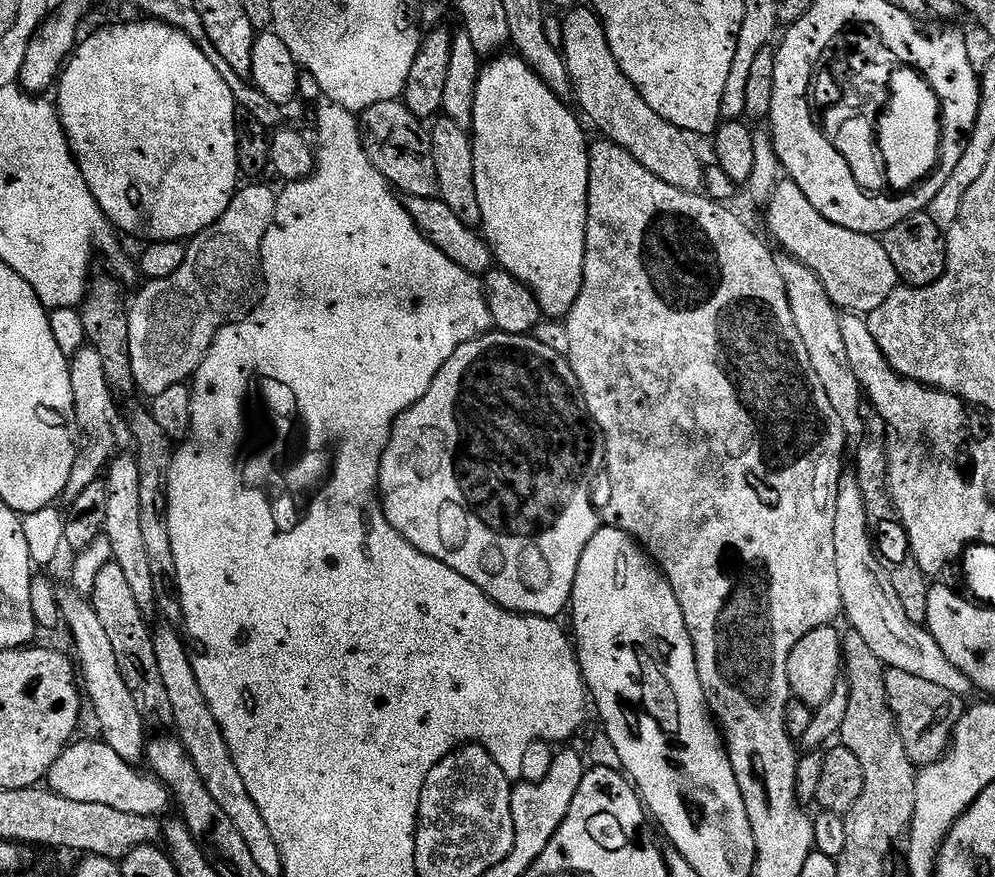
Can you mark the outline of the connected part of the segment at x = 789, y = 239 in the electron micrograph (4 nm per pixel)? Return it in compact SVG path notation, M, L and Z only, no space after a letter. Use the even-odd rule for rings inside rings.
M781 179L767 200L766 208L768 226L777 242L784 246L791 259L809 268L820 279L821 286L837 309L848 314L873 312L897 288L898 277L883 243L876 236L846 230L822 218L793 180Z

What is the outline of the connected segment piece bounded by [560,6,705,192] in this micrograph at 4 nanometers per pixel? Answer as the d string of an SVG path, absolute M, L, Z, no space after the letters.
M577 6L565 11L563 16L562 55L568 67L571 91L576 91L576 100L580 103L579 111L585 117L588 115L604 131L601 133L605 137L646 166L650 174L683 192L700 192L705 165L700 164L695 150L688 145L689 137L666 122L666 118L654 114L654 110L646 106L642 94L638 94L626 74L622 74L618 62L614 62L614 54L610 54L610 42L606 42L606 30L599 16L588 6Z

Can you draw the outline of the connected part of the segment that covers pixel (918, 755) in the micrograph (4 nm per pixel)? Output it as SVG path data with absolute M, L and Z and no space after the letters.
M887 669L884 682L886 698L902 734L906 754L917 766L938 762L947 752L954 730L964 717L965 701L943 686L934 686L934 682L926 682L914 674L906 674L903 670Z

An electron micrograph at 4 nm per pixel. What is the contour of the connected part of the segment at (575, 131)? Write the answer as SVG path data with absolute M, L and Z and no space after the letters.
M515 54L497 55L481 67L480 77L476 83L476 93L474 94L474 114L472 115L470 135L472 153L474 154L474 190L478 194L478 210L480 211L479 227L482 229L484 239L488 242L488 247L492 249L495 263L532 291L532 295L535 296L540 311L545 317L560 316L560 318L564 318L567 317L568 311L574 306L574 302L578 298L584 277L588 179L590 178L590 170L588 169L590 140L584 137L584 128L580 125L581 117L575 111L572 113L556 96L559 95L553 89L548 88L546 82L542 82L542 78L538 78L536 71L525 60L521 60Z

